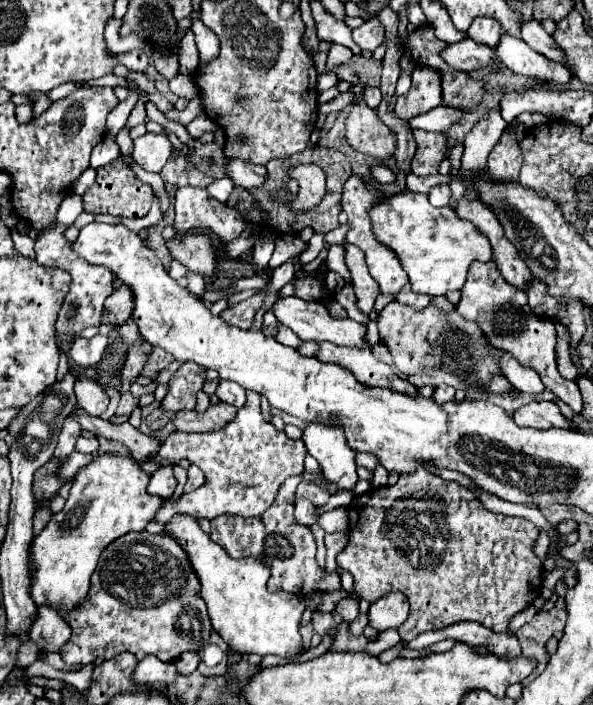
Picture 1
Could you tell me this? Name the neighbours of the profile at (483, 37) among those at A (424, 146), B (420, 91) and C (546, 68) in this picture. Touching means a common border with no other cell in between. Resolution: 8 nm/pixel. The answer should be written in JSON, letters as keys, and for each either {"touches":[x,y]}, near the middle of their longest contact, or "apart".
{"A":"apart","B":"apart","C":{"touches":[499,40]}}

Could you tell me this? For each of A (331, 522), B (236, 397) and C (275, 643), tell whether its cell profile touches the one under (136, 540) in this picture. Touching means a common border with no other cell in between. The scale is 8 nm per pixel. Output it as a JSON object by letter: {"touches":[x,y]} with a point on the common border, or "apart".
{"A":"apart","B":"apart","C":{"touches":[195,574]}}

